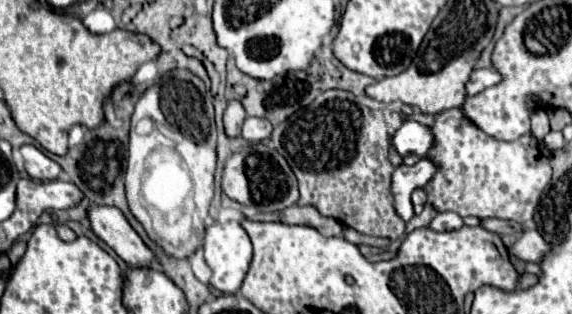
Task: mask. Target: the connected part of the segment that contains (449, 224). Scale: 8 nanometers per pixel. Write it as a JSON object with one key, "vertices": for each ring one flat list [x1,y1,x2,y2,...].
{"vertices":[[439,212,433,222,429,224,431,230,435,232,451,232,451,230,459,230,463,228,463,218,455,212]]}

